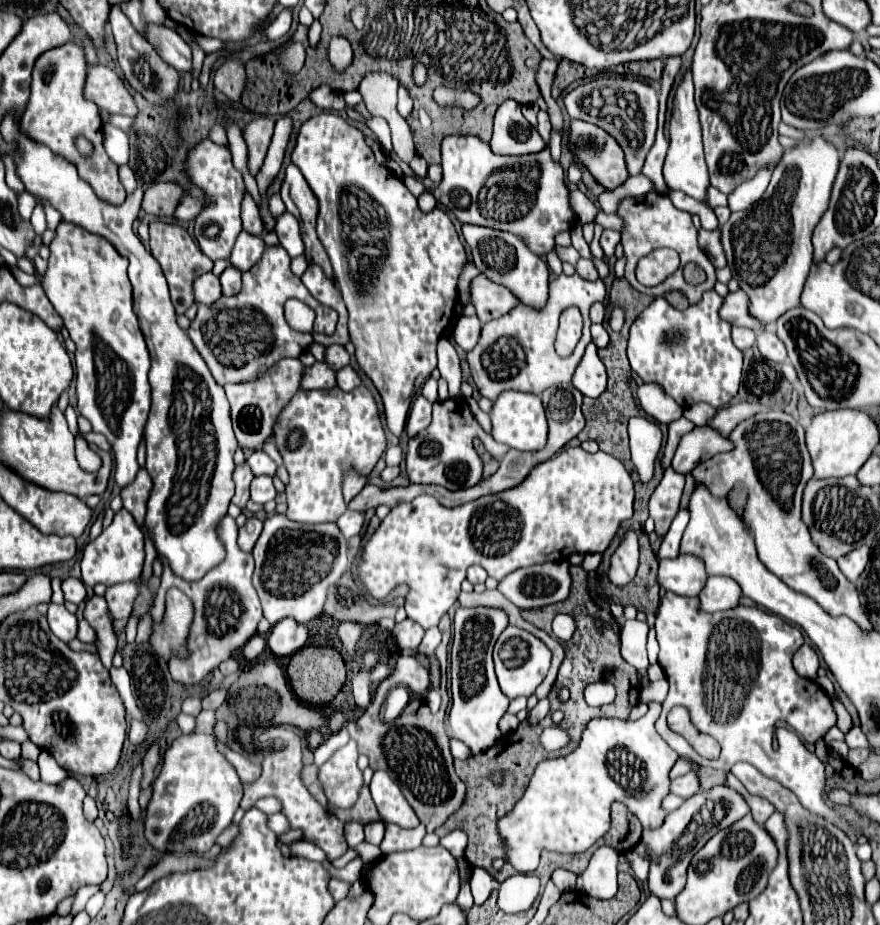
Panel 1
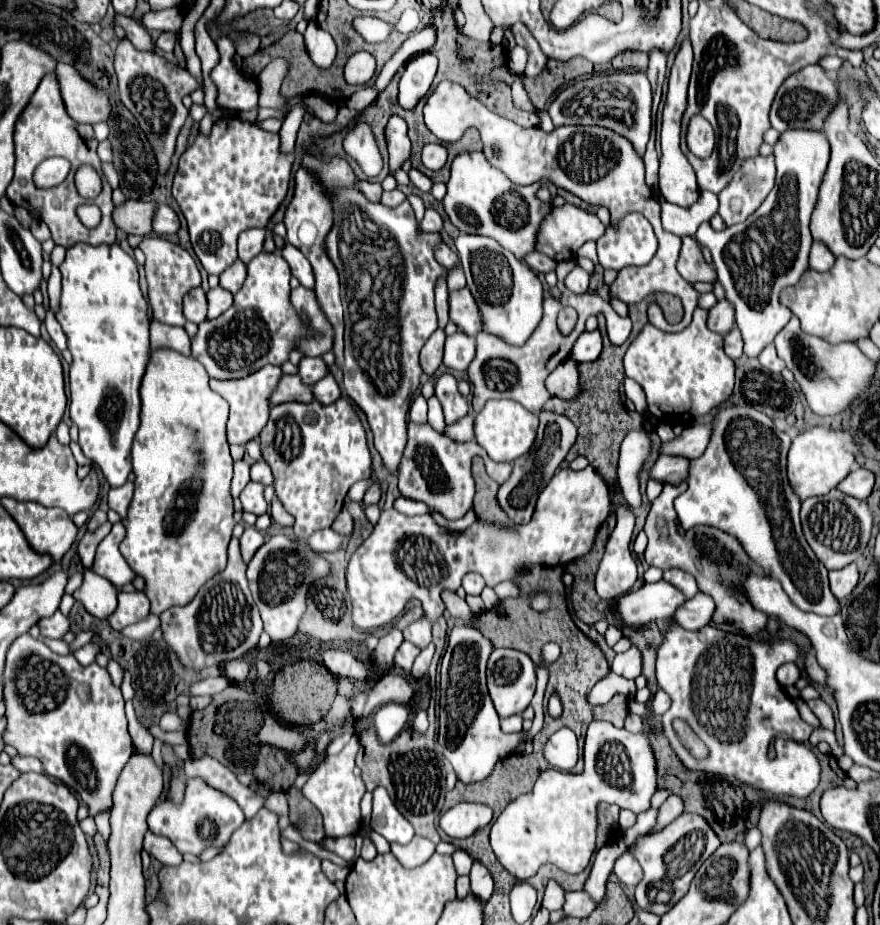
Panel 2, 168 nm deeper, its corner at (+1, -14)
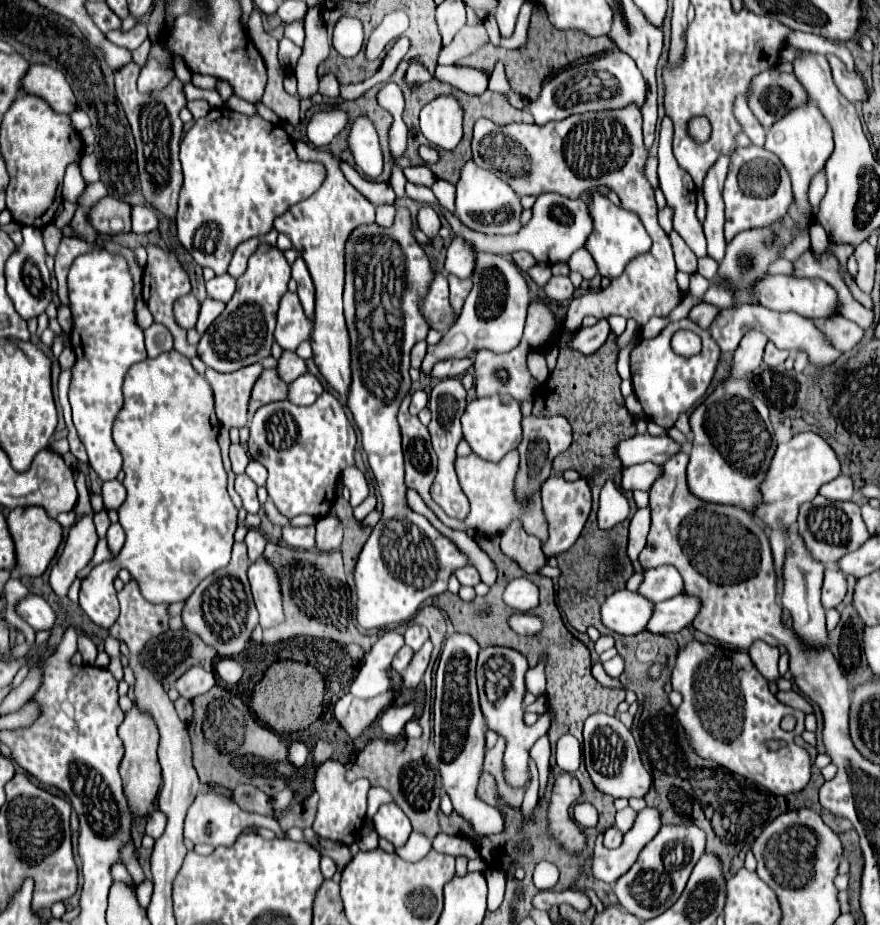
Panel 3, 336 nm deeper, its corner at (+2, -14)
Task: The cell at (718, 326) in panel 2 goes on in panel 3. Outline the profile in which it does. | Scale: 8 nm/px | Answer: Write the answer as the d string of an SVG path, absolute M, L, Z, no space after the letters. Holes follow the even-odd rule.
M698 304L698 306L692 308L692 312L688 314L688 318L694 320L700 328L708 330L710 324L712 324L712 320L716 318L716 312L720 312L720 308L712 306L712 304Z

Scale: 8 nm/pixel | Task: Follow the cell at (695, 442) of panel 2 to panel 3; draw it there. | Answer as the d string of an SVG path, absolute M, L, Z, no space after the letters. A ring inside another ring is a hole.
M636 434L618 444L618 458L624 466L634 466L642 462L664 464L664 460L682 452L682 444L672 440L670 436L650 436L650 434Z

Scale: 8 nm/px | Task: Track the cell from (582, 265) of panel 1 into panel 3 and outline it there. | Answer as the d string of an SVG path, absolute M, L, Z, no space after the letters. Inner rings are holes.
M552 276L550 282L544 286L548 298L556 300L556 302L564 302L564 300L570 300L574 296L574 284L568 276Z

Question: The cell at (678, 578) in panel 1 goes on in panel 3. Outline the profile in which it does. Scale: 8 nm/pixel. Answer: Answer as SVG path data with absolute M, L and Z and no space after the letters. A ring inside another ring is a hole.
M618 590L602 604L602 622L612 632L632 636L646 628L652 618L654 602L638 592Z

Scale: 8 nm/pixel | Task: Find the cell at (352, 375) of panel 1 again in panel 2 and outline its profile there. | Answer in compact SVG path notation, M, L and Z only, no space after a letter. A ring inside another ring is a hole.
M325 376L313 384L313 398L321 404L333 404L341 396L341 390L333 376Z

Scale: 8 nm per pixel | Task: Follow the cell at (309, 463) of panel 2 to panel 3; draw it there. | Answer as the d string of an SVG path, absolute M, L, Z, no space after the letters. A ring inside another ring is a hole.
M324 392L310 406L296 406L288 400L266 404L252 416L248 428L248 452L266 466L266 490L278 512L288 518L308 514L318 520L326 516L334 504L332 494L336 494L344 468L356 466L356 432L344 412L344 404L330 392Z

